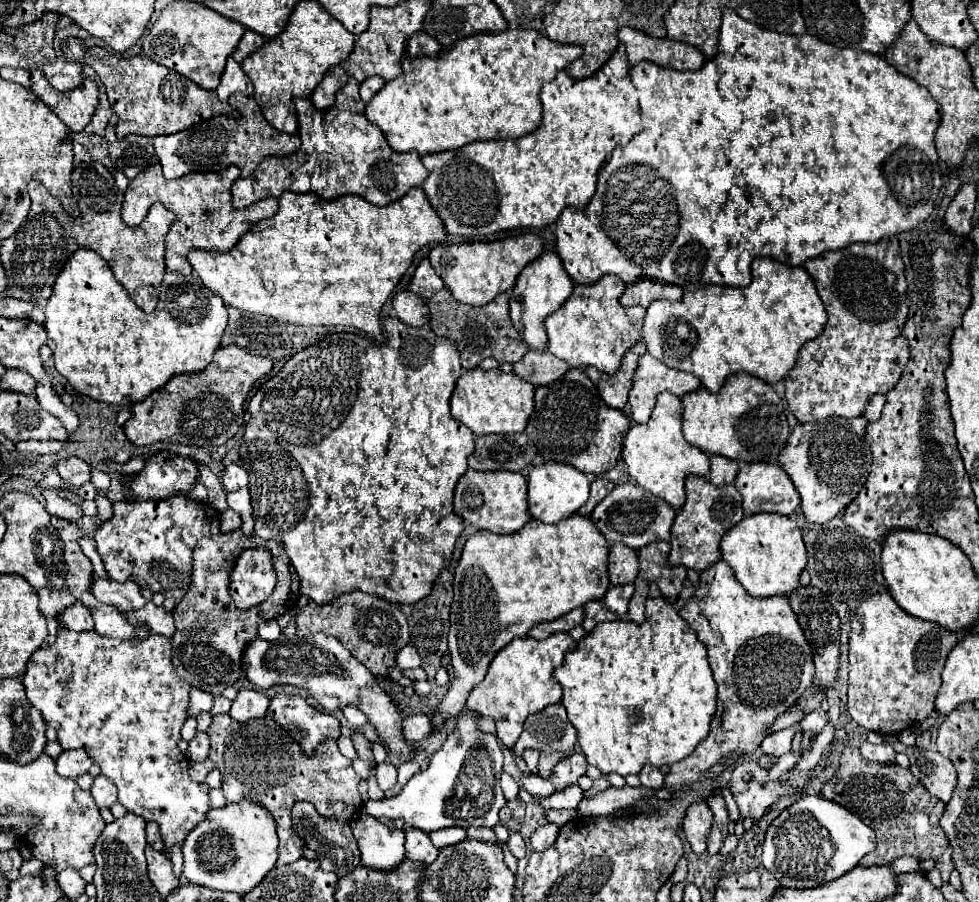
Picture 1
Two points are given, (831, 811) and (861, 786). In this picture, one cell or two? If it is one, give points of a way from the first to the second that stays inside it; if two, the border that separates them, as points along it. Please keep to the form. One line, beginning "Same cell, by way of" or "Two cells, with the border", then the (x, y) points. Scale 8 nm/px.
Two cells, with the border (821, 794), (827, 800), (838, 802), (847, 810), (859, 816), (876, 834), (876, 848), (870, 854), (863, 856), (859, 865)

